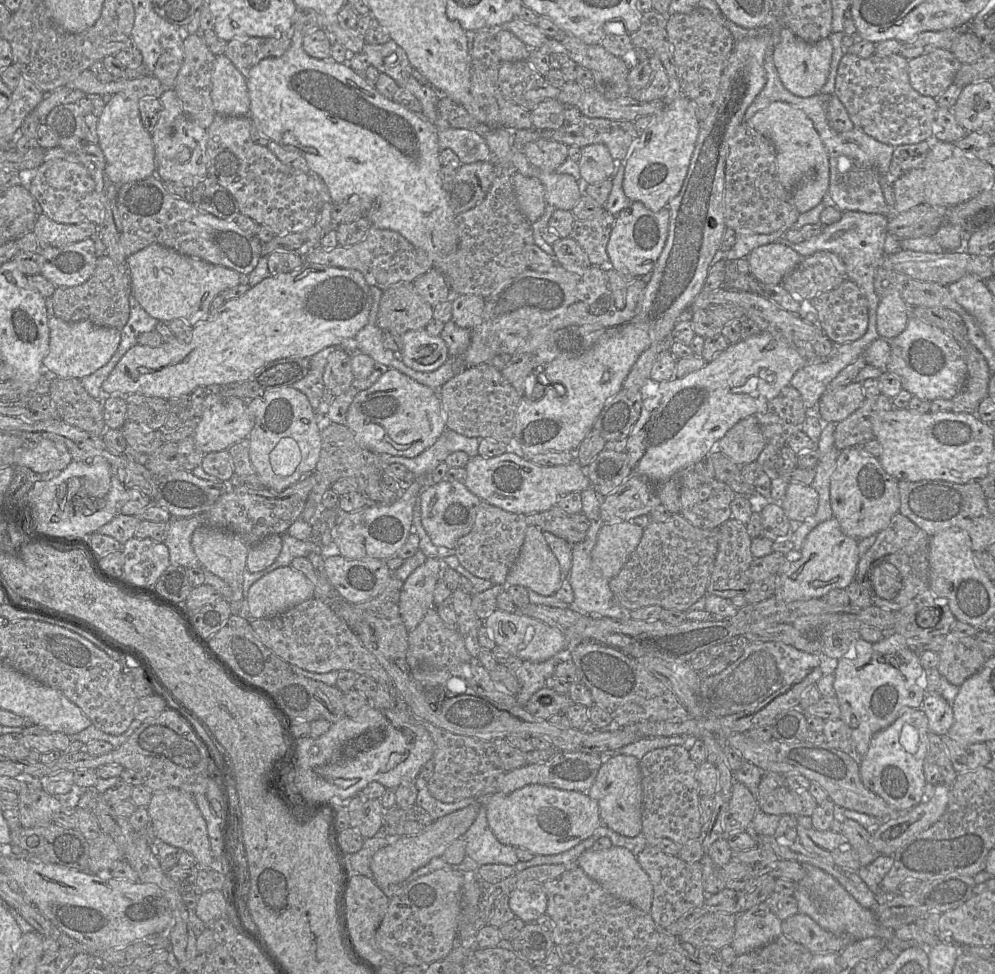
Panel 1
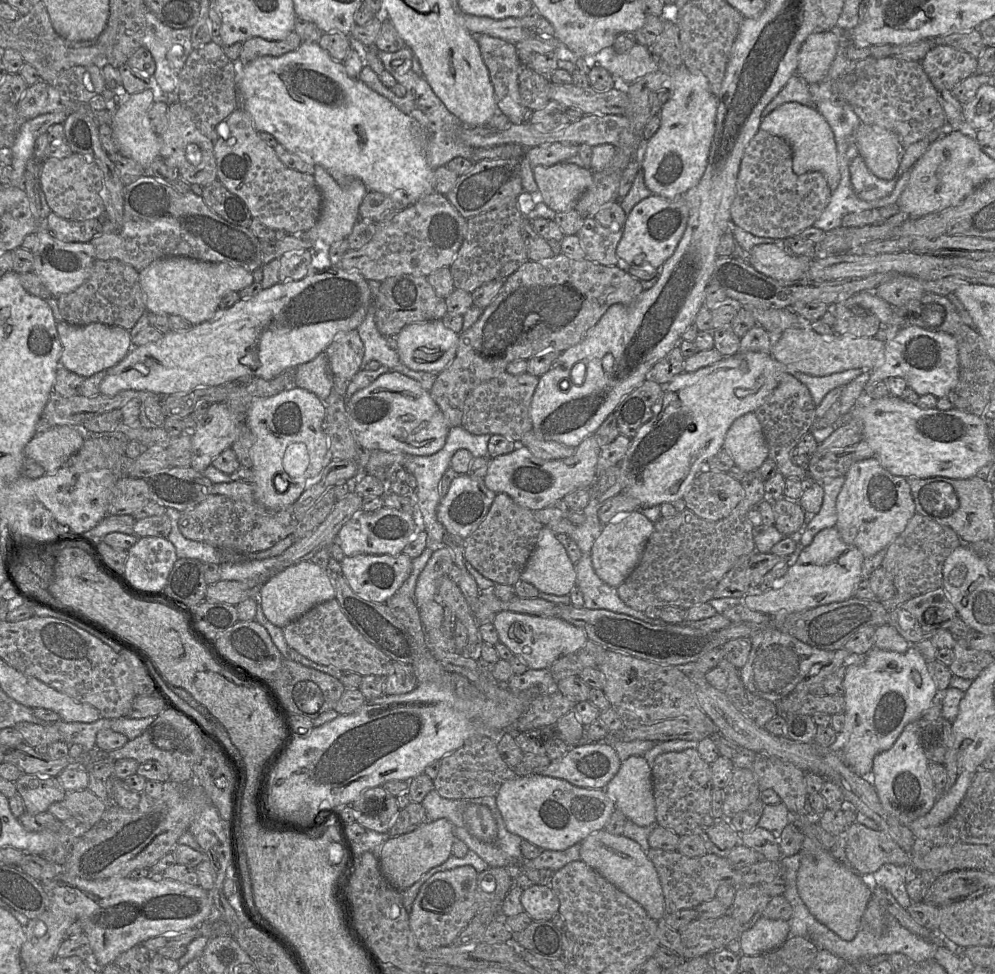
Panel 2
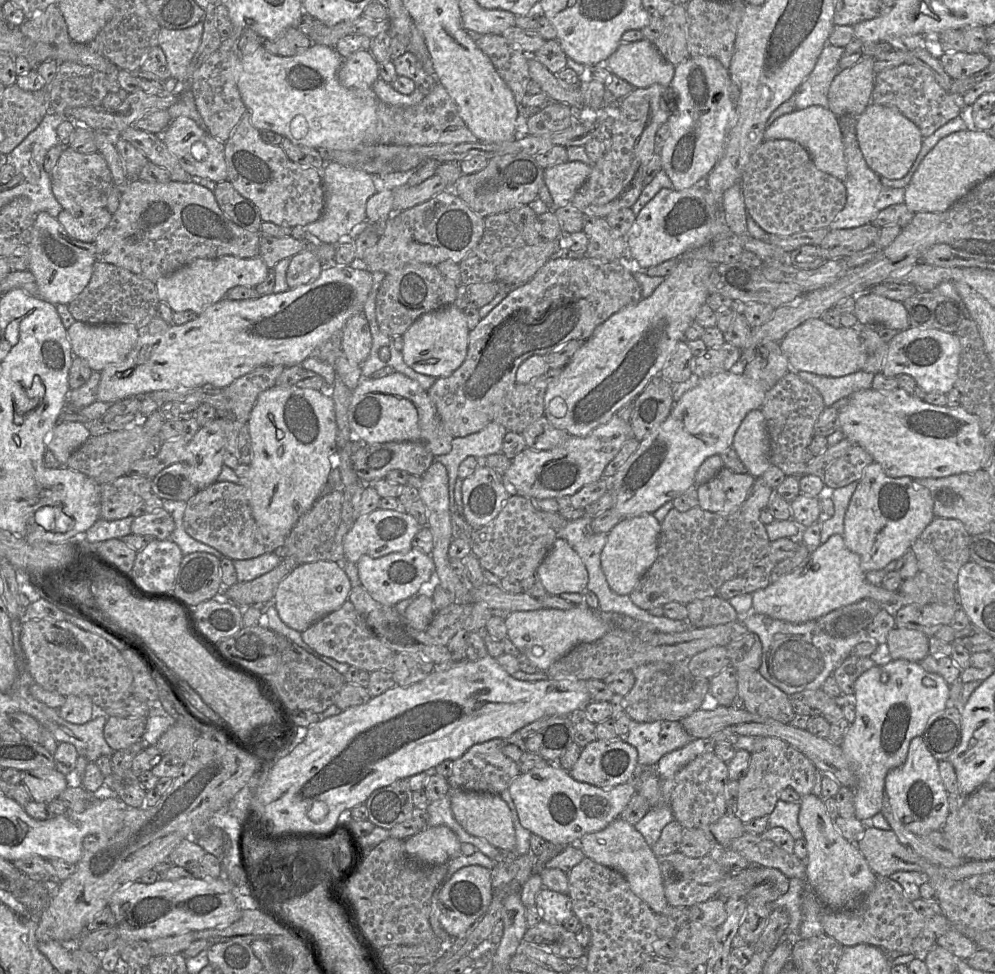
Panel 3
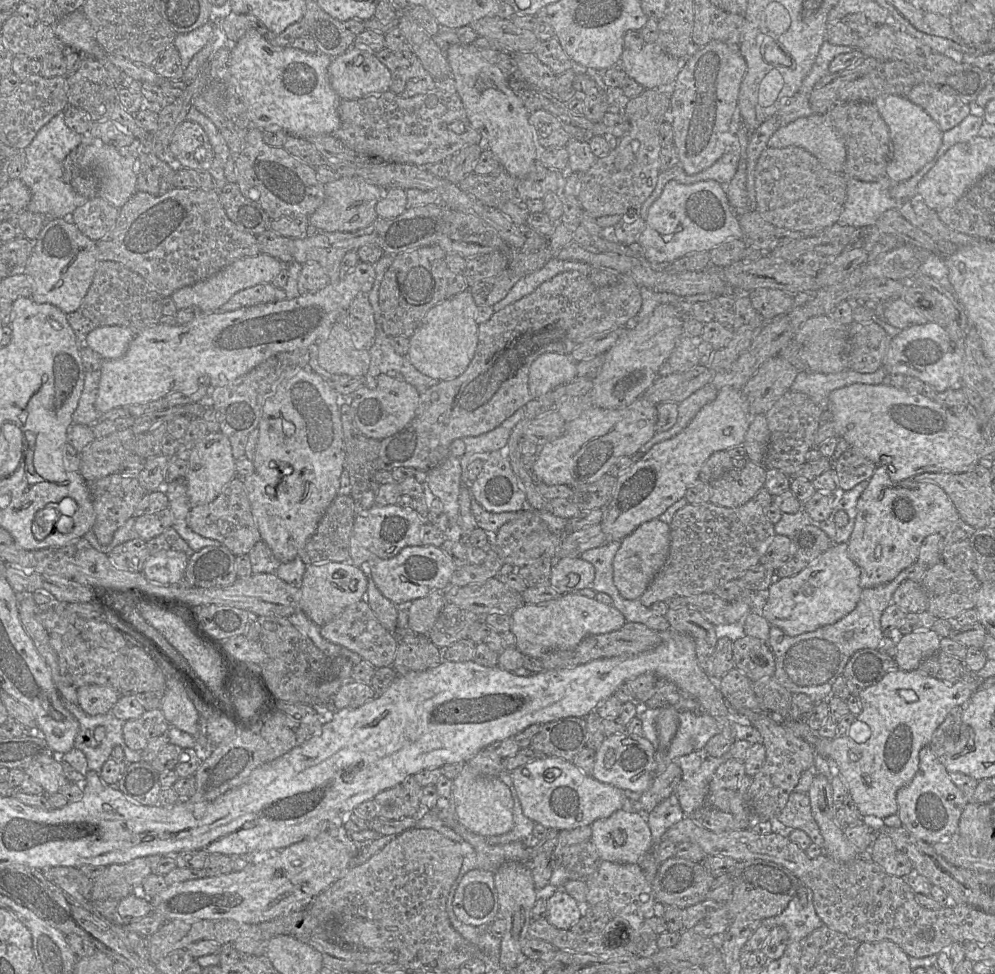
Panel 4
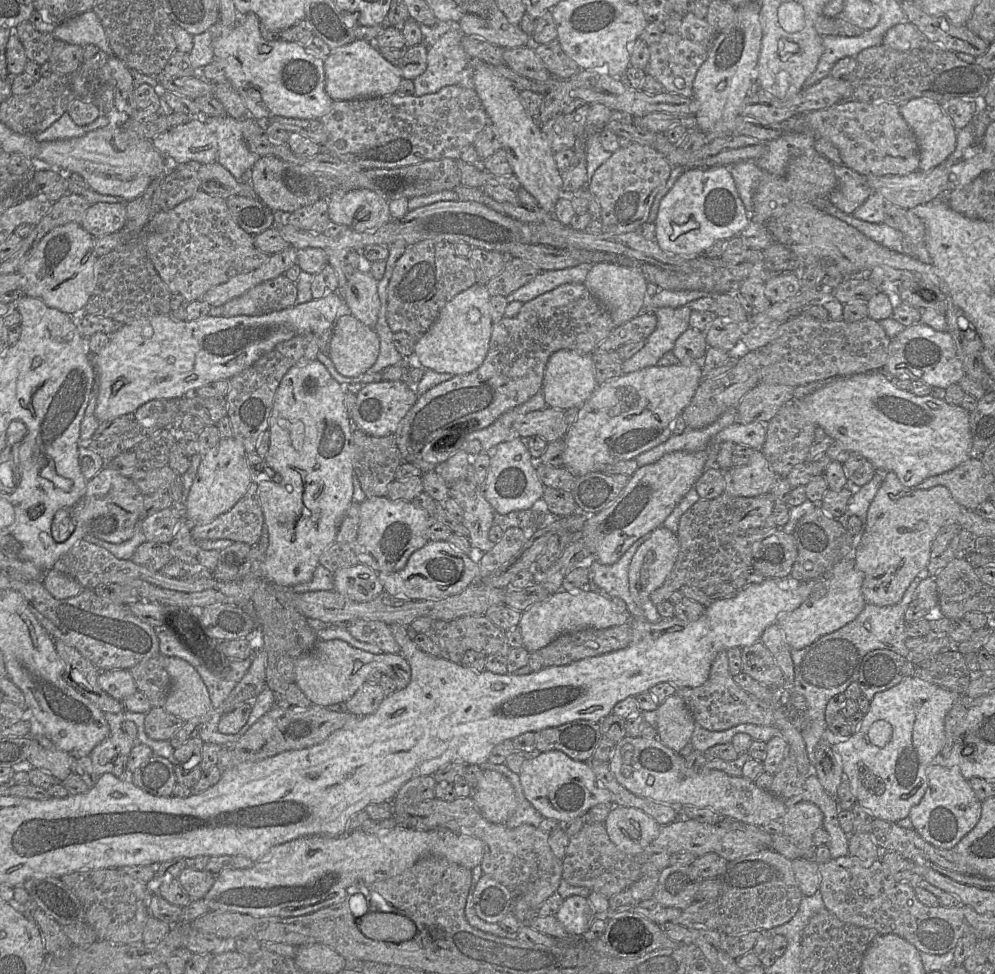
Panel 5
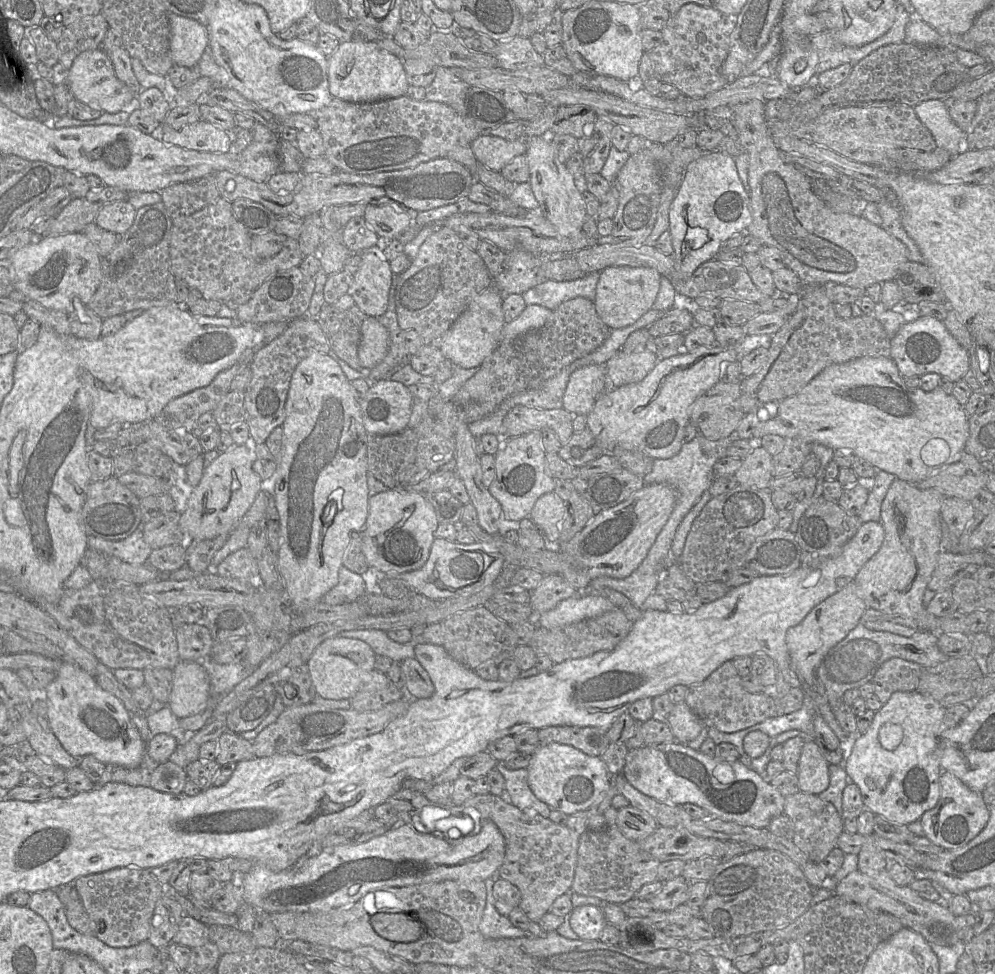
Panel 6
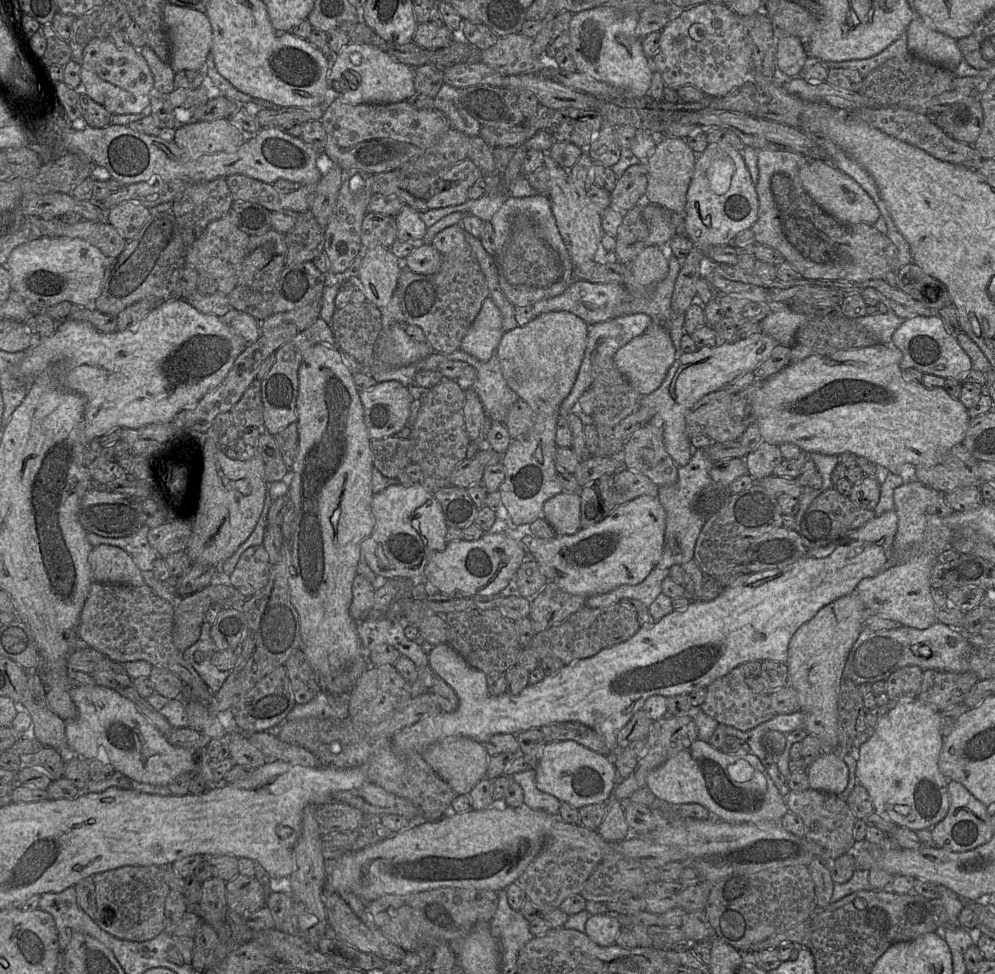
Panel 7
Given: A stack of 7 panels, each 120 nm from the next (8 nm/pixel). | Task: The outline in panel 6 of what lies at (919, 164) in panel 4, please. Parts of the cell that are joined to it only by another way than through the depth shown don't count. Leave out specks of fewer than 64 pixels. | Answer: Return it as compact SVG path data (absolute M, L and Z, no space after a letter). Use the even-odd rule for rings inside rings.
M928 100L913 107L917 117L931 132L938 147L952 156L960 154L960 143L966 133L950 116L947 104L942 100Z

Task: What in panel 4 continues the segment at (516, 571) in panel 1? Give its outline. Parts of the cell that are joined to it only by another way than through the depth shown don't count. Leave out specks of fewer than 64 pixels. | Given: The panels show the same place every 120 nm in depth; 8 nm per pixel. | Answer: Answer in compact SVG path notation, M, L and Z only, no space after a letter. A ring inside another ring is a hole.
M566 557L554 562L549 583L559 594L564 594L591 588L593 579L591 563L579 557Z

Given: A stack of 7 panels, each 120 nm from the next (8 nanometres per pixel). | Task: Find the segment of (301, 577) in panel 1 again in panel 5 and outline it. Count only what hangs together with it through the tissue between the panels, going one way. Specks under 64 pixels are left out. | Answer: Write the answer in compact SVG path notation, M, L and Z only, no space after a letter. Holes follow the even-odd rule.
M363 564L333 572L333 584L334 591L356 602L373 600L384 592L378 573Z

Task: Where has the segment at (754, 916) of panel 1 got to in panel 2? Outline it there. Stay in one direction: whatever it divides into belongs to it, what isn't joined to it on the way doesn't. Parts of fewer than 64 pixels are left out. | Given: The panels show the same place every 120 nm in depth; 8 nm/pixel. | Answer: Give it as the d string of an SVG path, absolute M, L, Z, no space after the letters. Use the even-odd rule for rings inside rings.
M762 916L750 929L739 936L741 954L752 956L780 947L790 936L787 921Z

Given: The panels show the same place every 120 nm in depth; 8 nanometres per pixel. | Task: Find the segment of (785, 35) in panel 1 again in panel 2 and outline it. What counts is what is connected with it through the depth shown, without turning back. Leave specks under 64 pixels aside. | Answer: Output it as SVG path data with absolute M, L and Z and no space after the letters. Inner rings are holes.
M816 31L802 44L796 75L808 84L821 81L836 56L839 37L832 31Z

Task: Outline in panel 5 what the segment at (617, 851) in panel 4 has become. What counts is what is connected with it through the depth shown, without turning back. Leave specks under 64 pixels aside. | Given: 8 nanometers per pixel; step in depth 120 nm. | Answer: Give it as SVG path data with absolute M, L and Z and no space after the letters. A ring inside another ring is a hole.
M614 805L604 825L610 840L623 852L635 855L657 838L660 825L640 809Z

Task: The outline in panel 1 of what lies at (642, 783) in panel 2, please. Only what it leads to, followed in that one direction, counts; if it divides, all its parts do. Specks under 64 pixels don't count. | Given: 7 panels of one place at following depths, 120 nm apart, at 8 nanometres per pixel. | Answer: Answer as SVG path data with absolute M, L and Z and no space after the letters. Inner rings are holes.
M632 755L611 757L601 765L588 795L599 805L602 824L627 837L642 832L642 785L640 760Z

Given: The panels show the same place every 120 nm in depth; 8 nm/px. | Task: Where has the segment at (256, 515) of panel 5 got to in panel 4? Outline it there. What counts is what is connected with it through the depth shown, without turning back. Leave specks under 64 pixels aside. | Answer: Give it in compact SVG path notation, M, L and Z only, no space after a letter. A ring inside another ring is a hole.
M239 476L231 480L212 502L190 509L189 527L205 538L221 542L235 556L249 554L254 545L261 540L244 481Z

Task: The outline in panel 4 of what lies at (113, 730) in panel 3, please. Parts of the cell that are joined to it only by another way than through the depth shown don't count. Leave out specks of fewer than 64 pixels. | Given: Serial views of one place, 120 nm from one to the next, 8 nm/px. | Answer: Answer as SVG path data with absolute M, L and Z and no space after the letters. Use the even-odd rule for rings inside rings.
M160 709L146 710L140 717L125 721L122 727L124 743L141 752L152 738L166 733L169 727Z

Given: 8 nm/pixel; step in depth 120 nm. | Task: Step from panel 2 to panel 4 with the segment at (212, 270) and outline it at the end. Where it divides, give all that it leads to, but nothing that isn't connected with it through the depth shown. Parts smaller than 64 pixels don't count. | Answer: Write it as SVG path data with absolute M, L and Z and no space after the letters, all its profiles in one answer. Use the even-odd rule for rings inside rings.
M264 253L252 257L242 257L205 280L176 290L170 298L174 301L178 310L198 306L203 311L219 311L220 307L235 293L258 284L271 283L286 265L277 258Z

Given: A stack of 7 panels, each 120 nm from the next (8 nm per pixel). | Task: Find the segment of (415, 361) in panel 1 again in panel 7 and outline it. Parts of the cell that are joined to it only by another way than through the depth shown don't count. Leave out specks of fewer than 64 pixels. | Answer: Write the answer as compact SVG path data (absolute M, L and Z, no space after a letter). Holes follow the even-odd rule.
M488 297L461 342L460 349L482 362L494 353L503 335L502 318L498 307Z

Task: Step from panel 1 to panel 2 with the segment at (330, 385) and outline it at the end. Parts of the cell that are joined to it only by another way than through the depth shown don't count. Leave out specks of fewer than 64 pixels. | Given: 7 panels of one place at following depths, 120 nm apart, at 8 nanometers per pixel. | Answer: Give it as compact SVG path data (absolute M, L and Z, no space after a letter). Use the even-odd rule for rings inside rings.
M358 329L341 334L326 351L329 369L335 377L351 380L361 370L364 344Z

